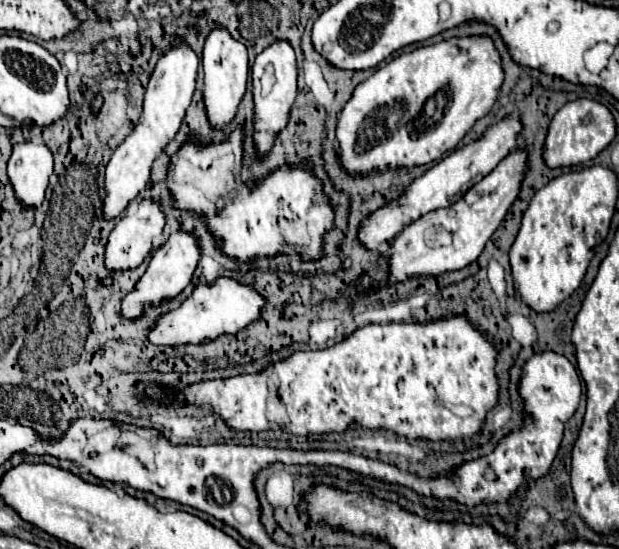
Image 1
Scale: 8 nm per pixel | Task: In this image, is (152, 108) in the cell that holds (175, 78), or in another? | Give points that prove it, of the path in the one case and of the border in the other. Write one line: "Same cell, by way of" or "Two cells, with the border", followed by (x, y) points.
Same cell, by way of (164, 93)

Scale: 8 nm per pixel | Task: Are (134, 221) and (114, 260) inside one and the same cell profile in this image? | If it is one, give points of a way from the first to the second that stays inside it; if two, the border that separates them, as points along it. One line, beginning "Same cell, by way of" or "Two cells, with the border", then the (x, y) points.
Same cell, by way of (115, 254)

